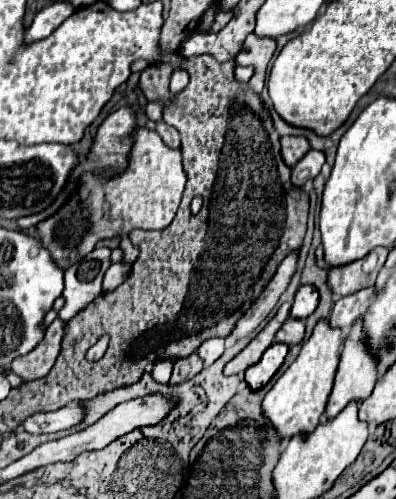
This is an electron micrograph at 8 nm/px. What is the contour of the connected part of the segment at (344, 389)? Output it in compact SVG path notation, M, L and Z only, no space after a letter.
M358 317L356 323L352 325L344 345L342 345L342 355L340 355L340 365L338 365L338 371L336 371L336 379L334 379L334 389L332 389L332 395L328 399L328 407L326 407L326 417L334 417L338 415L346 405L348 401L352 399L358 399L362 401L364 397L368 397L374 389L374 383L378 379L378 371L376 371L376 357L370 355L370 351L366 351L364 347L364 317Z

